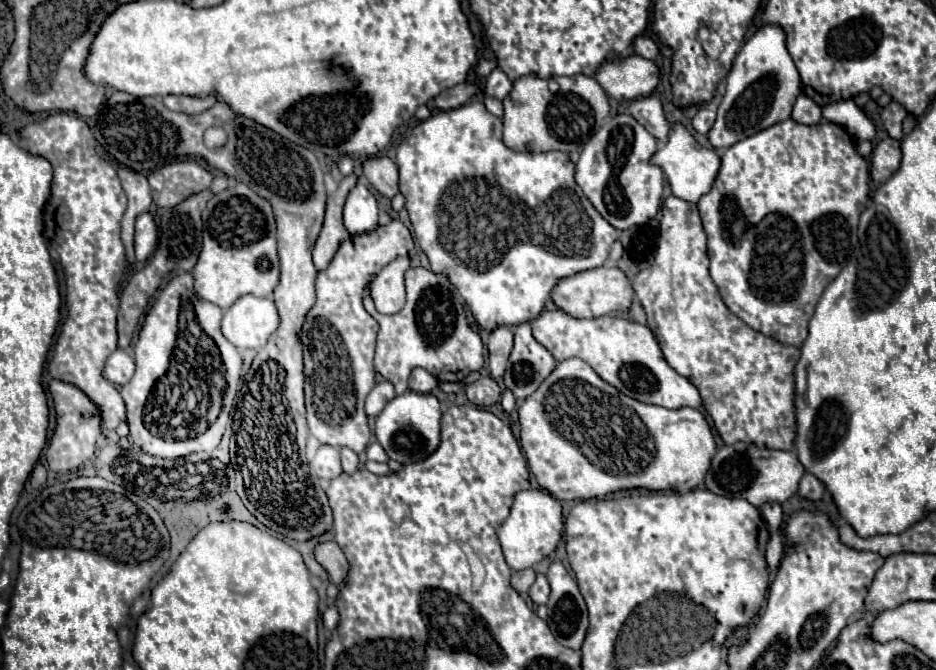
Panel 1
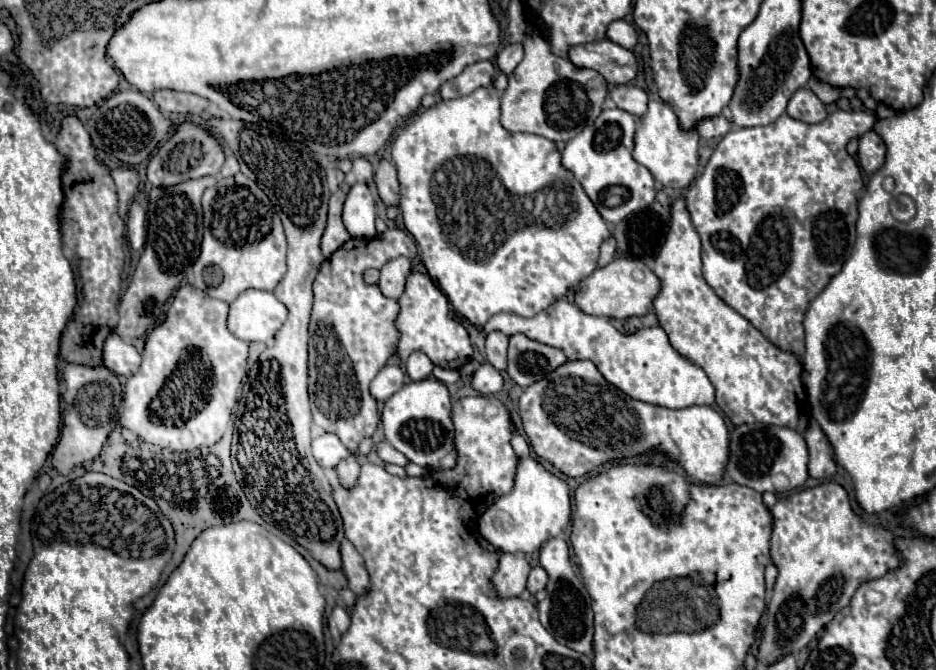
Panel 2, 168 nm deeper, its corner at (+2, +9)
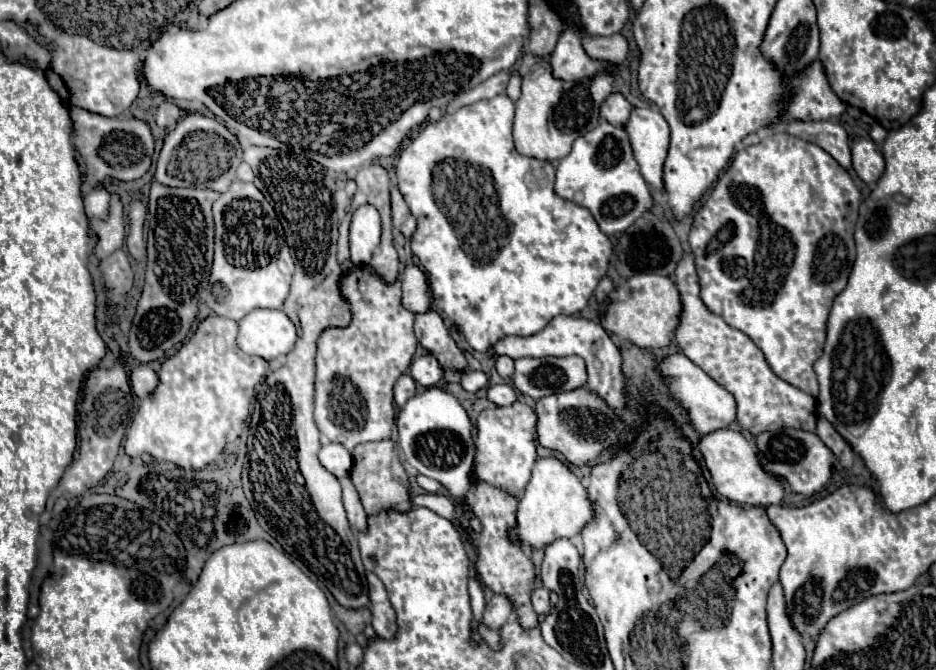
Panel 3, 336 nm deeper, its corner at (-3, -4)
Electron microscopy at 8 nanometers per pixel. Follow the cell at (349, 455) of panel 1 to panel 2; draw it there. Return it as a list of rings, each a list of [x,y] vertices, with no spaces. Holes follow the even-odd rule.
[[[349,453],[349,457],[345,457],[337,467],[337,477],[339,477],[339,483],[343,483],[345,487],[351,487],[355,485],[357,477],[359,477],[359,461],[355,457],[355,453]]]

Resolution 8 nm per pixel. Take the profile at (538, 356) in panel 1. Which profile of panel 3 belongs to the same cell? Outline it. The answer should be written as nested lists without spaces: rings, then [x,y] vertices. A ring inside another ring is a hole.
[[[578,356],[518,358],[514,386],[532,398],[570,392],[586,384],[586,364]]]

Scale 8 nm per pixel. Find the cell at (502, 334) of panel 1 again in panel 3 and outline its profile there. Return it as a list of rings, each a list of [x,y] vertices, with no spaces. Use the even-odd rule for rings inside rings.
[[[498,356],[496,360],[496,370],[502,378],[510,378],[514,374],[514,360],[508,356]]]

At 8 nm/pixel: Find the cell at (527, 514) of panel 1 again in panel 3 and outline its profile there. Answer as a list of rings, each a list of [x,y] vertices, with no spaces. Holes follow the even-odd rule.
[[[556,456],[536,460],[532,478],[518,502],[518,526],[512,534],[532,548],[544,548],[556,538],[574,538],[594,518],[594,508],[578,476]]]

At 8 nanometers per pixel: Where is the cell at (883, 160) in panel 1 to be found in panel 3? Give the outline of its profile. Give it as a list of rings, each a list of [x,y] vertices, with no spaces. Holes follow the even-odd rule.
[[[858,138],[852,142],[852,166],[860,180],[876,182],[884,172],[884,158],[878,144],[870,138]]]

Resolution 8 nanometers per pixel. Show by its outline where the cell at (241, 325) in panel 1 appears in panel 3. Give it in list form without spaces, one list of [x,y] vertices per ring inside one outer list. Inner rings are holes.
[[[252,310],[240,322],[238,346],[244,354],[274,360],[288,354],[296,342],[296,326],[282,310]]]

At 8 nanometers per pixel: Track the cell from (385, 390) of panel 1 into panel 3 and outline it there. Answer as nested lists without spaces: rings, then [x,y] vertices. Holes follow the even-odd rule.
[[[408,374],[400,376],[396,386],[394,386],[394,400],[396,400],[396,404],[402,408],[414,394],[416,394],[416,382],[414,382],[414,378],[408,376]]]

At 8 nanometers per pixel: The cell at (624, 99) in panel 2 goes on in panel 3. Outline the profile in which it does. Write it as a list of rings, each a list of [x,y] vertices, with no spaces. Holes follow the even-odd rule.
[[[614,92],[602,102],[600,116],[614,126],[624,126],[628,116],[630,116],[630,110],[632,110],[632,104],[622,94]]]

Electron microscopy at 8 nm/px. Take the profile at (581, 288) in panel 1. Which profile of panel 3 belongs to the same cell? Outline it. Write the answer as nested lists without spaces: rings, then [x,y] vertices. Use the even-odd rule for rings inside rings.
[[[636,274],[628,278],[626,286],[610,292],[608,310],[602,318],[602,326],[606,332],[616,334],[618,338],[630,340],[636,346],[654,350],[670,346],[674,332],[680,324],[682,300],[676,284],[668,276],[658,274]]]

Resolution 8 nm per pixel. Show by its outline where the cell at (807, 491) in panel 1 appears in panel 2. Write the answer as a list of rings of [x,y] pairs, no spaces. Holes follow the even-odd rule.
[[[815,421],[809,423],[805,431],[805,439],[809,447],[809,475],[813,479],[829,479],[835,473],[837,465],[833,461],[833,453],[827,443],[827,437],[823,435],[821,427]]]

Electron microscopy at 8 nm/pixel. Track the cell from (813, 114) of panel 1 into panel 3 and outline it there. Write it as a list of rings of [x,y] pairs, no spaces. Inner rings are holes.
[[[794,120],[786,124],[786,132],[792,136],[798,136],[806,142],[812,142],[826,150],[842,168],[850,170],[850,146],[848,146],[848,134],[840,124],[834,122],[802,122]]]

